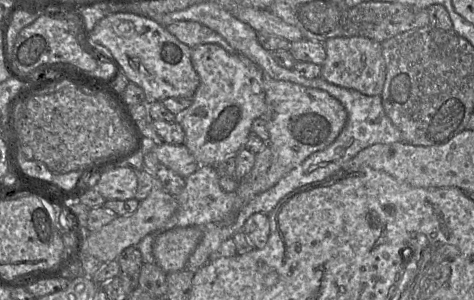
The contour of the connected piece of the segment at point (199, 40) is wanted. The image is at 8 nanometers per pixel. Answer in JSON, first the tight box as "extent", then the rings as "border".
{"extent":[166,21,237,54],"border":[[[175,21],[166,29],[174,35],[180,42],[186,44],[191,49],[201,44],[218,44],[230,54],[237,51],[218,33],[210,28],[194,21]]]}

